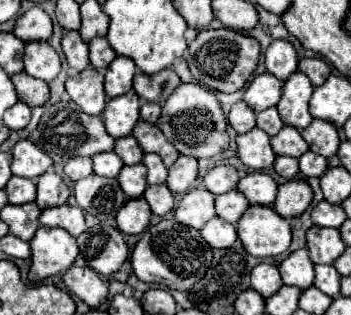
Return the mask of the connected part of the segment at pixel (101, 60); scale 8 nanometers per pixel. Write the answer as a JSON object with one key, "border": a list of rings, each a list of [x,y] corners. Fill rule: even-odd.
{"border":[[[97,38],[89,42],[89,60],[93,68],[105,70],[115,58],[117,58],[117,52],[111,48],[107,38]]]}

